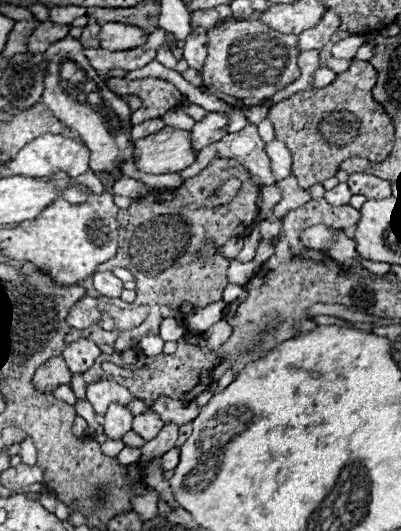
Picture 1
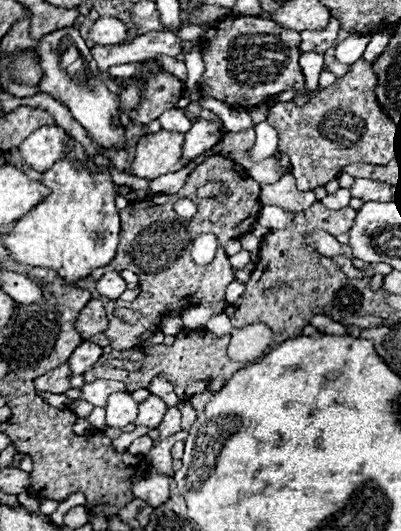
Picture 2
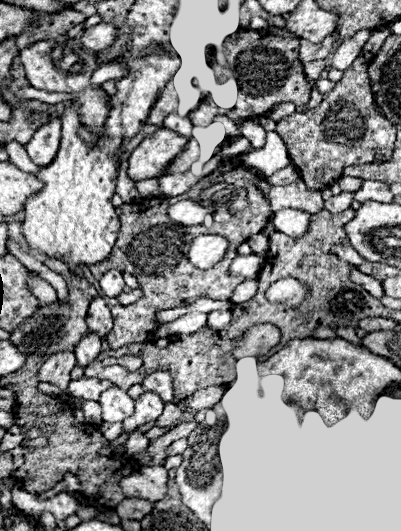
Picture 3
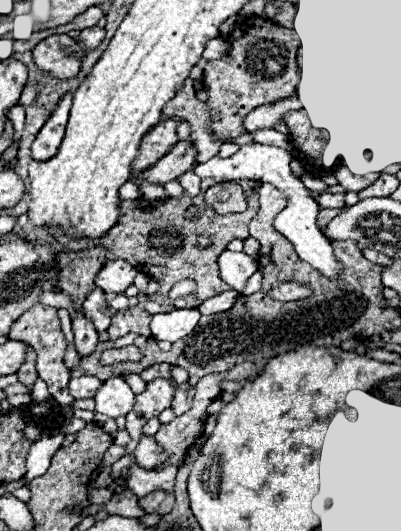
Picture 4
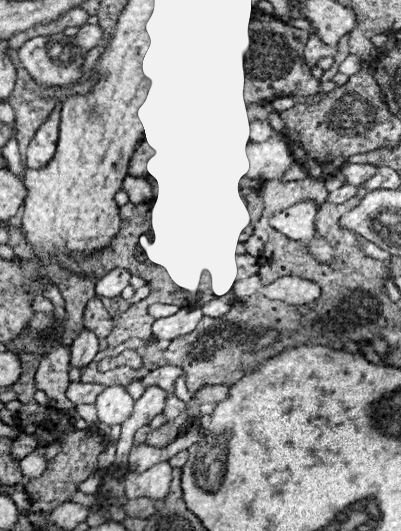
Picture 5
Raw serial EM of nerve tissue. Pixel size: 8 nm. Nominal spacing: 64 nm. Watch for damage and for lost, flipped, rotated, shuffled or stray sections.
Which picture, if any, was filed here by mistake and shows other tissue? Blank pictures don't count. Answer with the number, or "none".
none

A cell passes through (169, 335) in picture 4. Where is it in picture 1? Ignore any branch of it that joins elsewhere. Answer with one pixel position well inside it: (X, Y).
(195, 324)

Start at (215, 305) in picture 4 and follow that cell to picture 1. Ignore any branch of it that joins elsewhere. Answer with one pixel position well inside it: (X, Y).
(221, 331)

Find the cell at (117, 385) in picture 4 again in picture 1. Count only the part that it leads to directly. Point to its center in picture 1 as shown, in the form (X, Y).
(117, 420)

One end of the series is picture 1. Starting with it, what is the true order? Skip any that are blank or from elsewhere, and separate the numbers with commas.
1, 2, 3, 5, 4

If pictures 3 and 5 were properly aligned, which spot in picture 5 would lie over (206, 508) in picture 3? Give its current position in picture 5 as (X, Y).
(209, 510)

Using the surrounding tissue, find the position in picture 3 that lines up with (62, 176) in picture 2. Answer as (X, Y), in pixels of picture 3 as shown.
(64, 173)

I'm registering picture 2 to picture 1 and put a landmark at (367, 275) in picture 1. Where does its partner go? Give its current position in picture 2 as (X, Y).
(354, 277)

